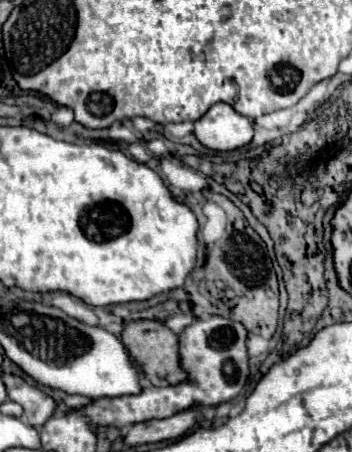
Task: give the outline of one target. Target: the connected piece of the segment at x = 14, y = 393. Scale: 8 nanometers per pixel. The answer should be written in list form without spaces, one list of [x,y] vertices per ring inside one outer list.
[[[2,375],[8,397],[24,407],[24,421],[30,427],[40,429],[54,413],[56,413],[56,401],[40,391],[34,385],[28,385],[22,377],[18,375]]]

